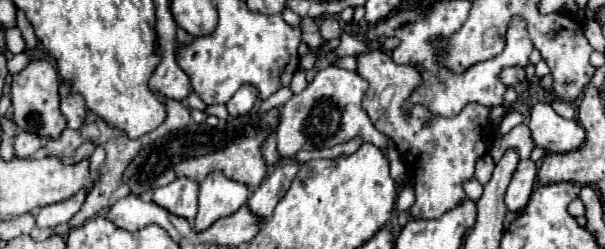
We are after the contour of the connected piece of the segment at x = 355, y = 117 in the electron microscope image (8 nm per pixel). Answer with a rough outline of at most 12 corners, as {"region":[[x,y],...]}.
{"region":[[338,66],[314,74],[280,112],[278,152],[354,136],[396,148],[362,108],[368,82]]}

